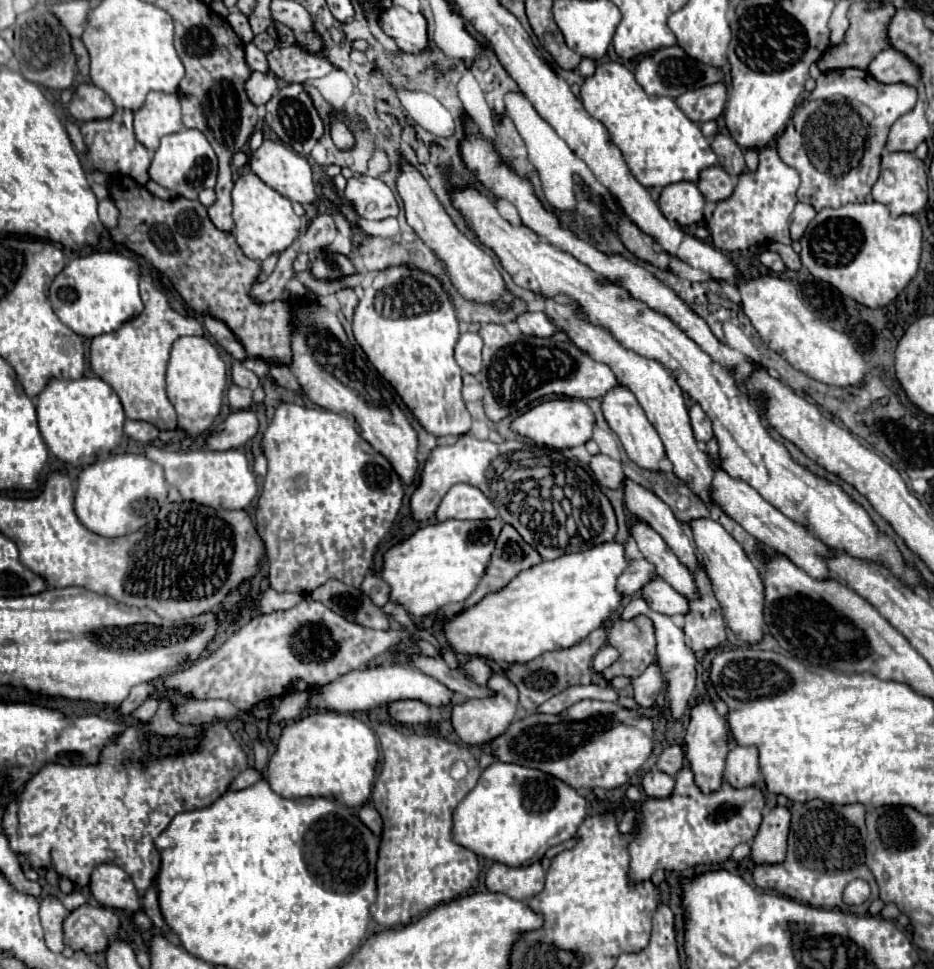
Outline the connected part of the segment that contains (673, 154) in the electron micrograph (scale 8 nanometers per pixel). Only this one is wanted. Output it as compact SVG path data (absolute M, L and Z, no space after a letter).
M600 61L596 65L594 75L584 79L584 85L580 89L580 97L582 97L584 109L608 129L610 139L622 151L630 173L644 187L664 187L670 183L678 183L678 181L694 181L696 183L698 173L702 169L716 165L716 153L710 149L710 143L702 135L700 127L696 123L692 123L678 109L678 105L674 103L672 97L658 97L658 95L644 93L644 89L638 85L634 73L628 71L622 63Z

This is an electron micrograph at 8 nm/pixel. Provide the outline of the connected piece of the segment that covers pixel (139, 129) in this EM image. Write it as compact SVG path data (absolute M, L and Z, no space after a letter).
M152 91L144 105L134 111L134 133L136 139L148 149L156 151L164 135L178 133L182 129L182 113L178 95Z

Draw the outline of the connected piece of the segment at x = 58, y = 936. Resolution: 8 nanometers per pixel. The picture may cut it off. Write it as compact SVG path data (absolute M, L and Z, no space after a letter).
M44 899L40 903L40 919L42 919L42 927L44 927L44 939L46 939L46 947L54 953L62 953L64 943L62 943L62 921L68 917L68 909L64 909L64 905L58 899Z

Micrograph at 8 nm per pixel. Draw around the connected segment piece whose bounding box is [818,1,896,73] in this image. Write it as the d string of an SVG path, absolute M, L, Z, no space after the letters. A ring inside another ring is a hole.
M854 1L848 9L848 21L850 27L846 31L846 37L840 45L830 47L820 59L818 59L818 69L830 71L830 69L848 69L848 67L856 67L856 69L866 69L870 65L870 61L874 59L874 49L876 55L884 49L888 49L888 39L886 39L886 25L894 15L894 5L892 3L882 3L882 5L870 5L866 1ZM874 33L876 33L876 41L874 41Z

